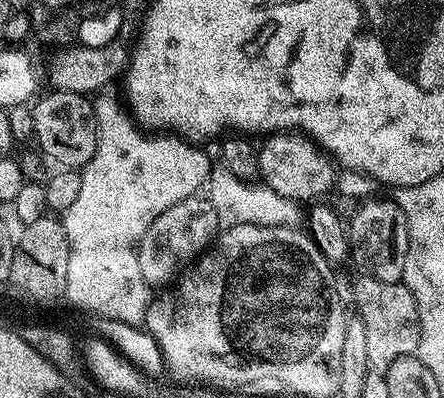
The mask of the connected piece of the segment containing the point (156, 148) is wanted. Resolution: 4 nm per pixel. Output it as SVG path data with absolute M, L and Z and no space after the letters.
M111 90L94 93L93 103L95 106L95 117L97 118L97 150L93 154L93 158L79 172L81 178L81 191L77 196L73 206L69 206L67 212L62 213L61 223L63 233L67 239L69 246L69 278L67 279L67 291L65 293L66 303L71 303L73 307L80 308L83 312L92 312L95 316L101 316L104 321L116 320L131 325L142 325L147 316L147 308L151 305L153 299L153 288L147 284L145 278L141 276L140 267L138 265L137 247L142 240L142 236L149 226L151 226L158 215L165 213L177 202L187 200L190 196L196 195L208 183L208 176L213 167L213 160L210 160L202 151L202 147L196 146L182 138L178 138L173 134L146 134L125 111L124 105L117 97L111 93Z

